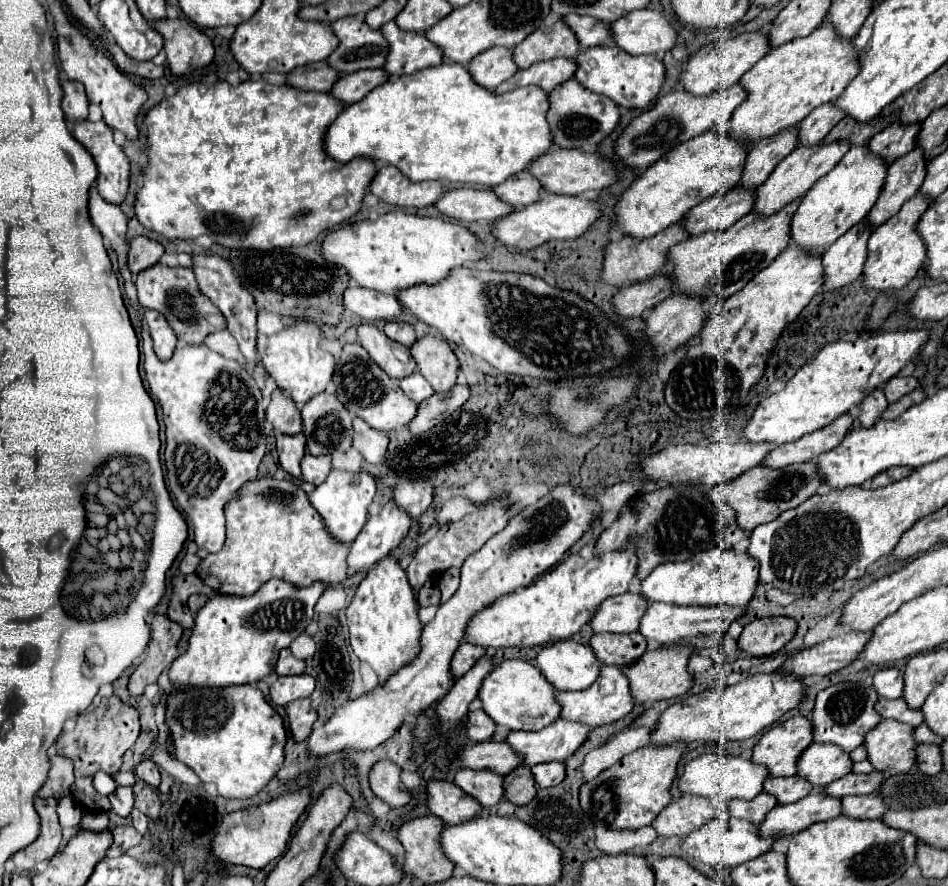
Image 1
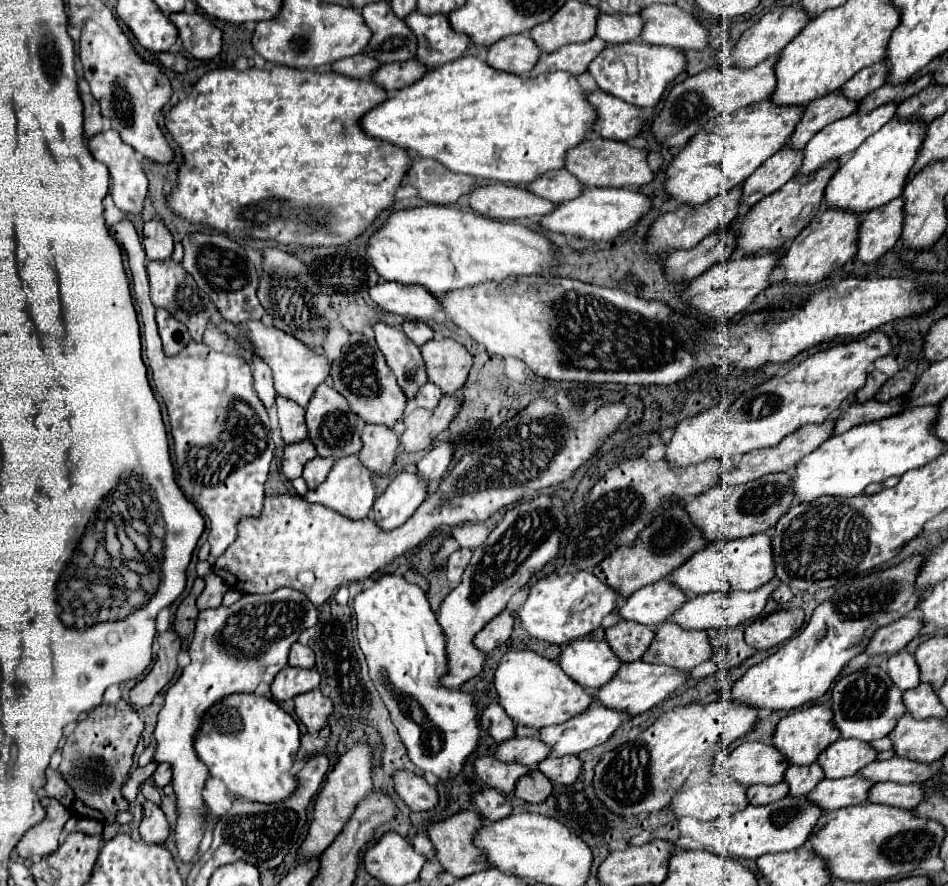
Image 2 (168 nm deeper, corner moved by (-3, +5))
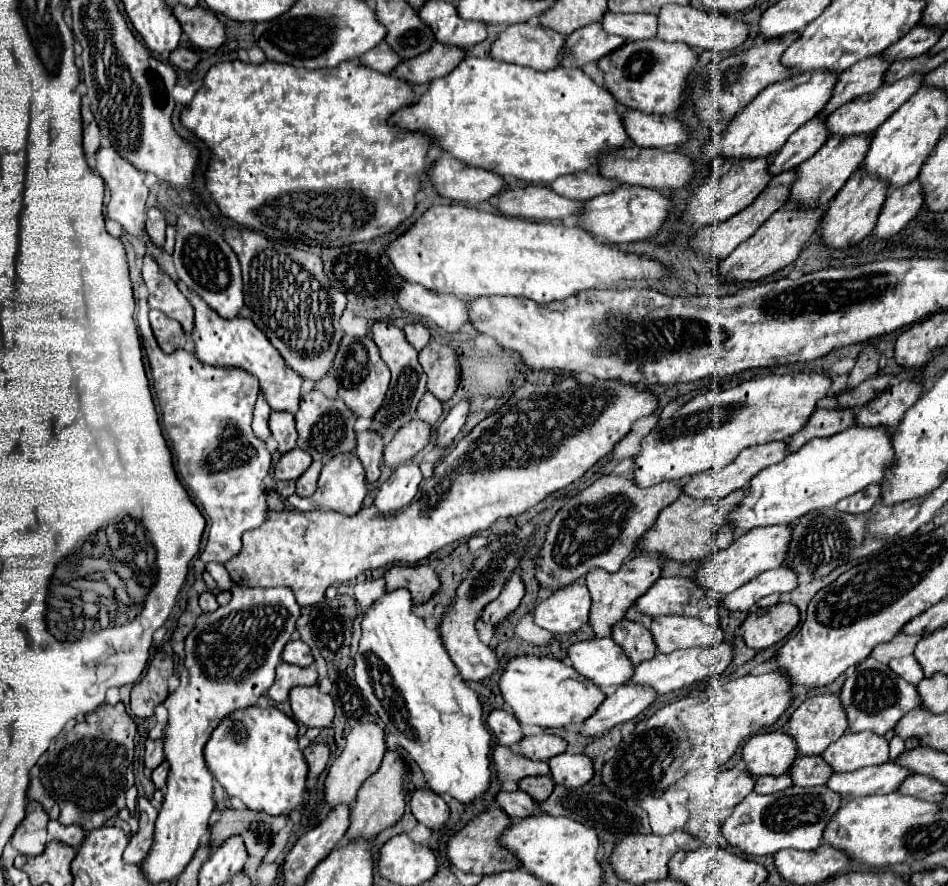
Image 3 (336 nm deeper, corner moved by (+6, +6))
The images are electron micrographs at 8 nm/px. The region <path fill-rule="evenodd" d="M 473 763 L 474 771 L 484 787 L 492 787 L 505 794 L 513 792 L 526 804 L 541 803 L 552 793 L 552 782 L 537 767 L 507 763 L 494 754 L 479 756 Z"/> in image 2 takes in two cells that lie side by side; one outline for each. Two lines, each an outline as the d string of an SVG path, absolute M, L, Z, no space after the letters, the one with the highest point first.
M494 754L479 756L473 763L474 771L484 787L492 787L505 794L514 791L519 779L532 770L520 763L501 761Z
M536 767L519 779L512 792L526 804L536 804L545 801L552 793L552 788L552 782Z

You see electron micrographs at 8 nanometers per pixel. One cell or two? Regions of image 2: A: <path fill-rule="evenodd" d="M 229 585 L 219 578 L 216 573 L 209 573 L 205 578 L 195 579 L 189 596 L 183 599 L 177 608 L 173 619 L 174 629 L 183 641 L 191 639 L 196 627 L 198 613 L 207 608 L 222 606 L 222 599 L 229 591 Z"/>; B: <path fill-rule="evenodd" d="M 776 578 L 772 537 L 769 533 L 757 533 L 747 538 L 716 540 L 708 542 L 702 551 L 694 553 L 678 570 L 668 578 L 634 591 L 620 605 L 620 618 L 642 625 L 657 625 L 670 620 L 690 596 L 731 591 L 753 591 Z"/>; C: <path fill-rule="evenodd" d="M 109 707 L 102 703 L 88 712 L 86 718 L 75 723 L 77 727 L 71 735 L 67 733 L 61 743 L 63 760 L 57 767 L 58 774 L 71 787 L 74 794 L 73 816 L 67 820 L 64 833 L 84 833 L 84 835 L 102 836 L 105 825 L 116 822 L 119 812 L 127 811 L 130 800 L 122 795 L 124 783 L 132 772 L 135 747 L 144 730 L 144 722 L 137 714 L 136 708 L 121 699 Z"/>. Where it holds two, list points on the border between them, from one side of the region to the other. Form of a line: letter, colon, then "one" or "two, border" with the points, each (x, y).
A: two, border (204, 578), (205, 584), (195, 602), (200, 610)
B: two, border (667, 579), (676, 586), (679, 586), (689, 596)
C: two, border (73, 815), (94, 817), (104, 825)

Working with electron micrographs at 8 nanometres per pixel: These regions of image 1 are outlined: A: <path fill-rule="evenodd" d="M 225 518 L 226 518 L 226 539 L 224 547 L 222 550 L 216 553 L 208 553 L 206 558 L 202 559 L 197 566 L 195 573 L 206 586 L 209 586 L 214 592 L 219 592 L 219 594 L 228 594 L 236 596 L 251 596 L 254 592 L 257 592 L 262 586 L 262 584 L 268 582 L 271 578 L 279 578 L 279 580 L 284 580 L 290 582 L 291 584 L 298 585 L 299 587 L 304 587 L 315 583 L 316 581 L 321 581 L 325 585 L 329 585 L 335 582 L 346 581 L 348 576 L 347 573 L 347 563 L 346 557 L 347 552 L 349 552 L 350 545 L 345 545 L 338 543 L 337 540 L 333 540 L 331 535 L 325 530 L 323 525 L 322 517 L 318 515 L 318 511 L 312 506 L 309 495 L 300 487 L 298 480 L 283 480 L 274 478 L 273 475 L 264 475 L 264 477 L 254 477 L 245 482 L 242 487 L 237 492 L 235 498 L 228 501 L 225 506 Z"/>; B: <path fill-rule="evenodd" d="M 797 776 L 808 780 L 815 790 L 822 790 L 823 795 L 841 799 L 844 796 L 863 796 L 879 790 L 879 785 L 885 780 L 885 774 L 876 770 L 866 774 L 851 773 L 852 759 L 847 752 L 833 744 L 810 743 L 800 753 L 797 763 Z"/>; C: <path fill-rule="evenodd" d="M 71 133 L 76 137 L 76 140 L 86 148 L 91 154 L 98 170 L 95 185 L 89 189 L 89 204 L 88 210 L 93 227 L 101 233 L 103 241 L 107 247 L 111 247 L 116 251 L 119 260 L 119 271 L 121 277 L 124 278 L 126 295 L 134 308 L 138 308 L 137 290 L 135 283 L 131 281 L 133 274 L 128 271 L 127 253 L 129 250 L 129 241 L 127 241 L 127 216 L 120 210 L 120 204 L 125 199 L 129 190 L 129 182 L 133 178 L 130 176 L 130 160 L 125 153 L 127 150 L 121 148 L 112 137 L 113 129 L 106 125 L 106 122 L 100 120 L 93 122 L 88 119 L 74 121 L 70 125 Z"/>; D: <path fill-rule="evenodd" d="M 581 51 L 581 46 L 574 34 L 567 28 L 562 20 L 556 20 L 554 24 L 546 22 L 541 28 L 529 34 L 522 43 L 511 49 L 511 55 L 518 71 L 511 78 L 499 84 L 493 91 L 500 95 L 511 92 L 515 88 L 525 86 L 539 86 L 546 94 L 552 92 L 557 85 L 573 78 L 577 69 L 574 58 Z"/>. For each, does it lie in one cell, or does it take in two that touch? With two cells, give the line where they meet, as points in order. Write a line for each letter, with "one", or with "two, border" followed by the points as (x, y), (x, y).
A: one
B: two, border (850, 773), (834, 779), (822, 790)
C: two, border (95, 185), (94, 187), (107, 201), (119, 205)
D: two, border (572, 59), (553, 57), (532, 63), (527, 68), (518, 70)

